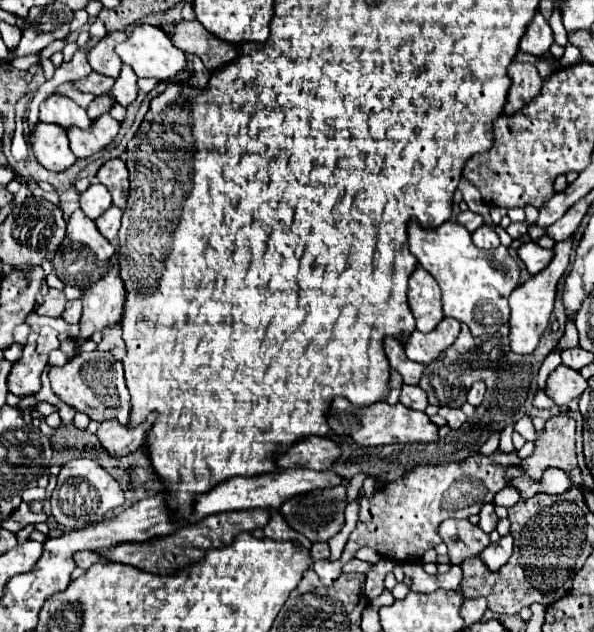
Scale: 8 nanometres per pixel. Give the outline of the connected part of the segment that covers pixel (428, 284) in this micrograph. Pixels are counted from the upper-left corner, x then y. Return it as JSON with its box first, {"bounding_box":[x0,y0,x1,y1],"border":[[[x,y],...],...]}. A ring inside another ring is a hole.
{"bounding_box":[407,267,443,333],"border":[[[417,267],[415,273],[409,279],[407,301],[409,301],[411,313],[413,313],[415,321],[417,321],[417,329],[421,333],[433,331],[433,327],[443,319],[439,285],[421,267]]]}

